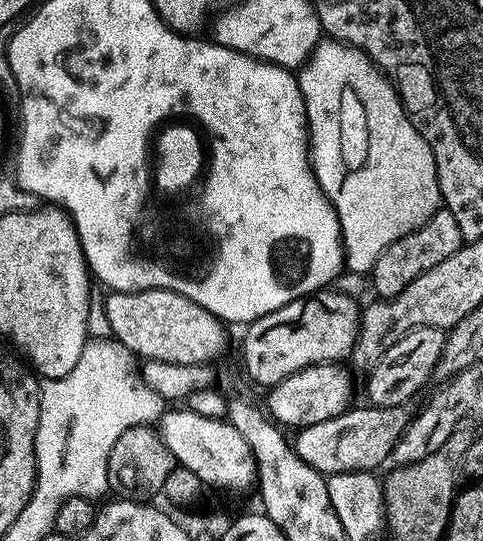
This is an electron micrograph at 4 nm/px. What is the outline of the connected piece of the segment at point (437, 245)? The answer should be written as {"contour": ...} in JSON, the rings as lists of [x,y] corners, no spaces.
{"contour":[[[444,207],[423,227],[419,227],[414,233],[401,237],[395,243],[391,243],[381,252],[379,259],[375,259],[371,270],[373,277],[373,289],[381,299],[390,299],[400,295],[407,286],[423,275],[431,268],[437,267],[451,255],[455,255],[462,247],[463,238],[459,231],[459,223],[455,223],[455,215]]]}

